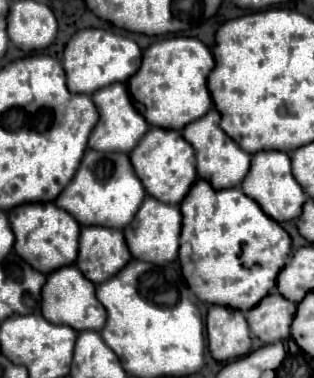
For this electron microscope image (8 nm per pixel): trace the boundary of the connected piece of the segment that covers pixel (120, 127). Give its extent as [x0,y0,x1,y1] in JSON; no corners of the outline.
[88,83,148,153]

